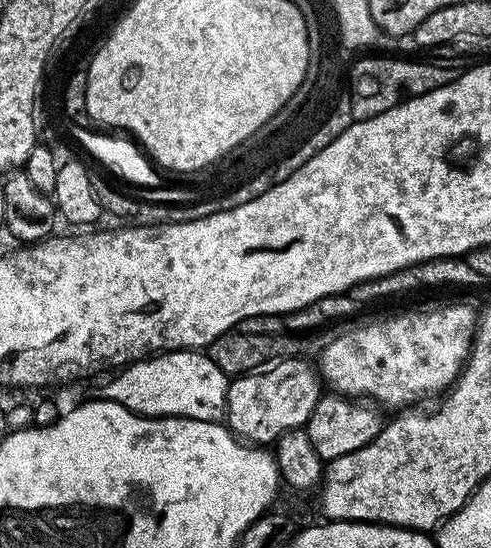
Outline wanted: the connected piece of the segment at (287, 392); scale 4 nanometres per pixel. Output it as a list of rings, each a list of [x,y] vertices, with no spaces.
[[[285,358],[252,374],[230,378],[224,422],[235,436],[247,443],[270,444],[281,434],[303,429],[323,393],[323,383],[307,359]]]

